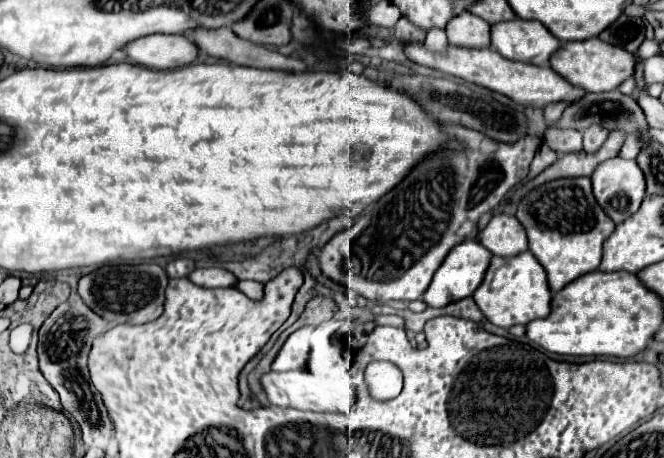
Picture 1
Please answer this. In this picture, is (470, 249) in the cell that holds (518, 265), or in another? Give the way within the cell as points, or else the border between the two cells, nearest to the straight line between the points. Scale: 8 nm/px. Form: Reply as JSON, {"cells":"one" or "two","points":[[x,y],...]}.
{"cells":"two","points":[[472,297],[473,292],[475,292],[475,290],[481,285],[481,282],[483,282],[484,280],[485,272],[489,267],[489,262],[492,255]]}

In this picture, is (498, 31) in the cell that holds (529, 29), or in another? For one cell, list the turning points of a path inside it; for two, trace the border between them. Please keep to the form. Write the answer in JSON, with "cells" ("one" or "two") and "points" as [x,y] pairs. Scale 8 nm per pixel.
{"cells":"one","points":[[517,24]]}

